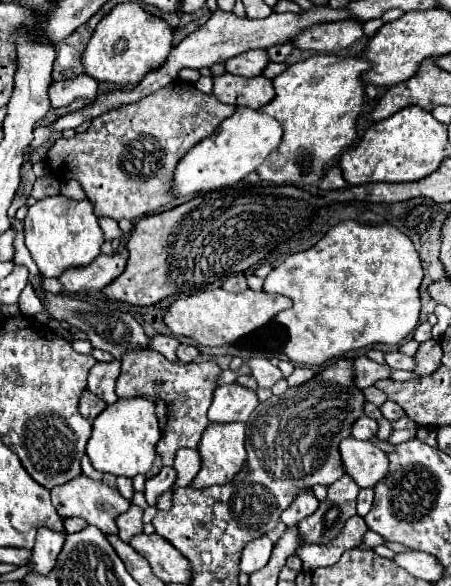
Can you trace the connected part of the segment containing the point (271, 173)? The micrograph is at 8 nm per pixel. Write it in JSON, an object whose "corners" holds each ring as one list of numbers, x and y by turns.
{"corners":[[311,55,305,61,293,63,285,73,273,79,275,97,259,111,277,119,283,125,283,139,277,151,273,151,257,167,257,175,263,181,271,181,275,185,311,185,323,177,327,163,335,155,339,155,345,147,349,147,351,141,355,139,355,119,363,111,363,103,365,103,361,73,367,71,369,67,371,65,359,57,339,59,335,55]]}

